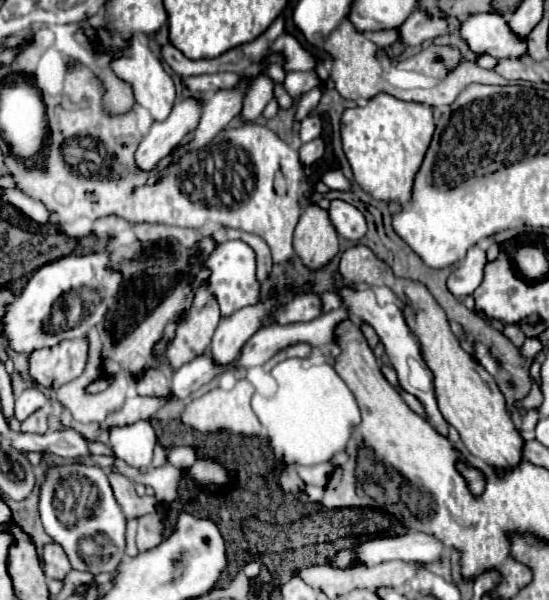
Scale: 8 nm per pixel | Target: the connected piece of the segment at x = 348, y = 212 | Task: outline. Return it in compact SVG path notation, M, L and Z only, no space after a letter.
M334 199L330 203L328 215L330 215L330 221L332 221L332 225L340 237L344 237L348 241L358 241L364 237L366 219L354 205Z

